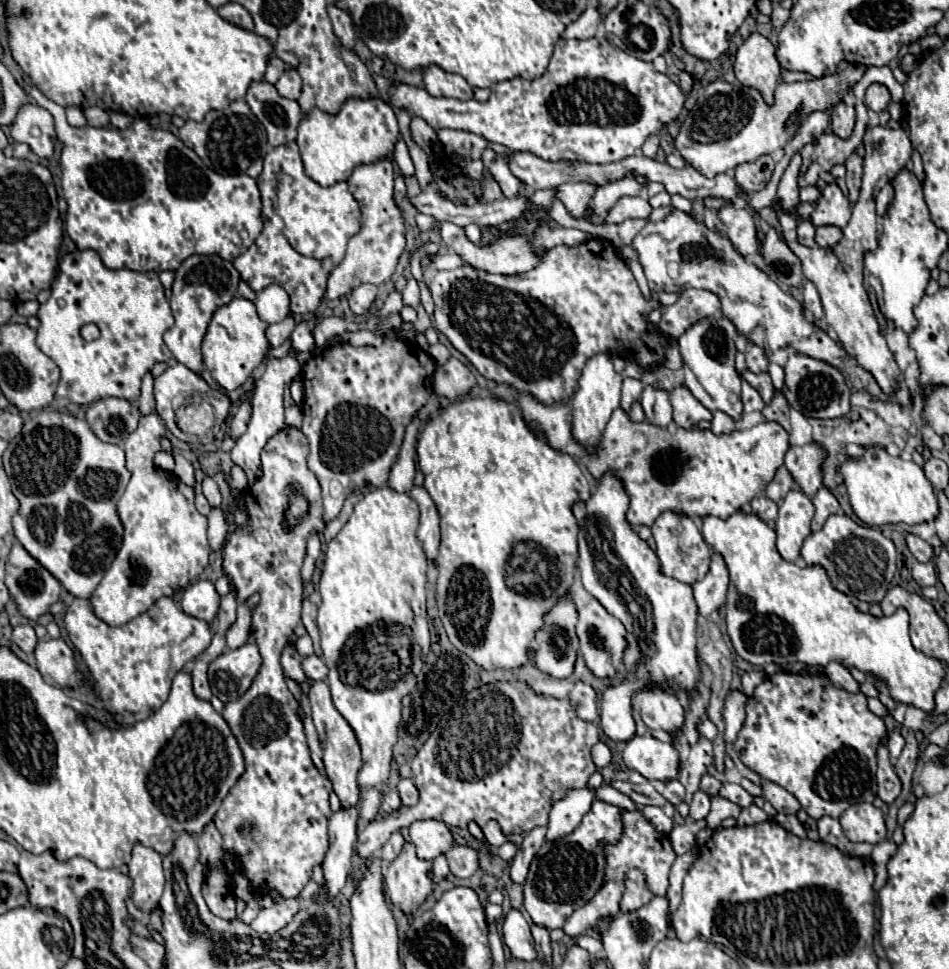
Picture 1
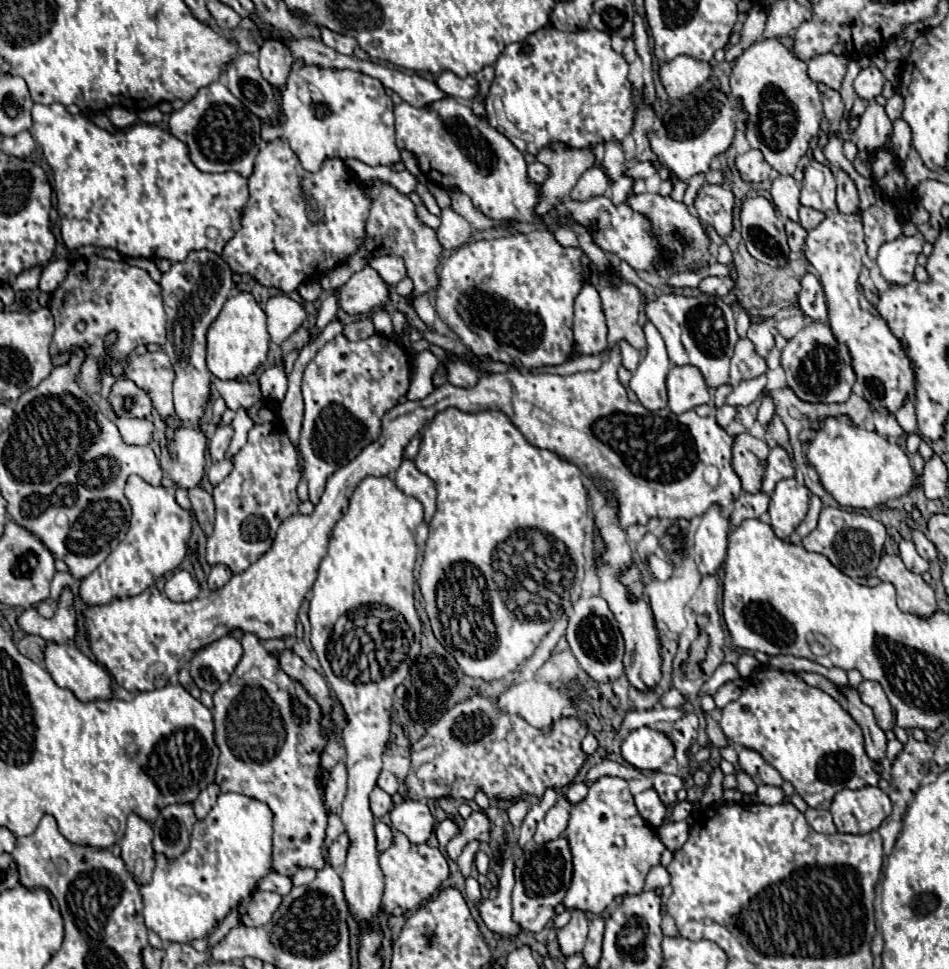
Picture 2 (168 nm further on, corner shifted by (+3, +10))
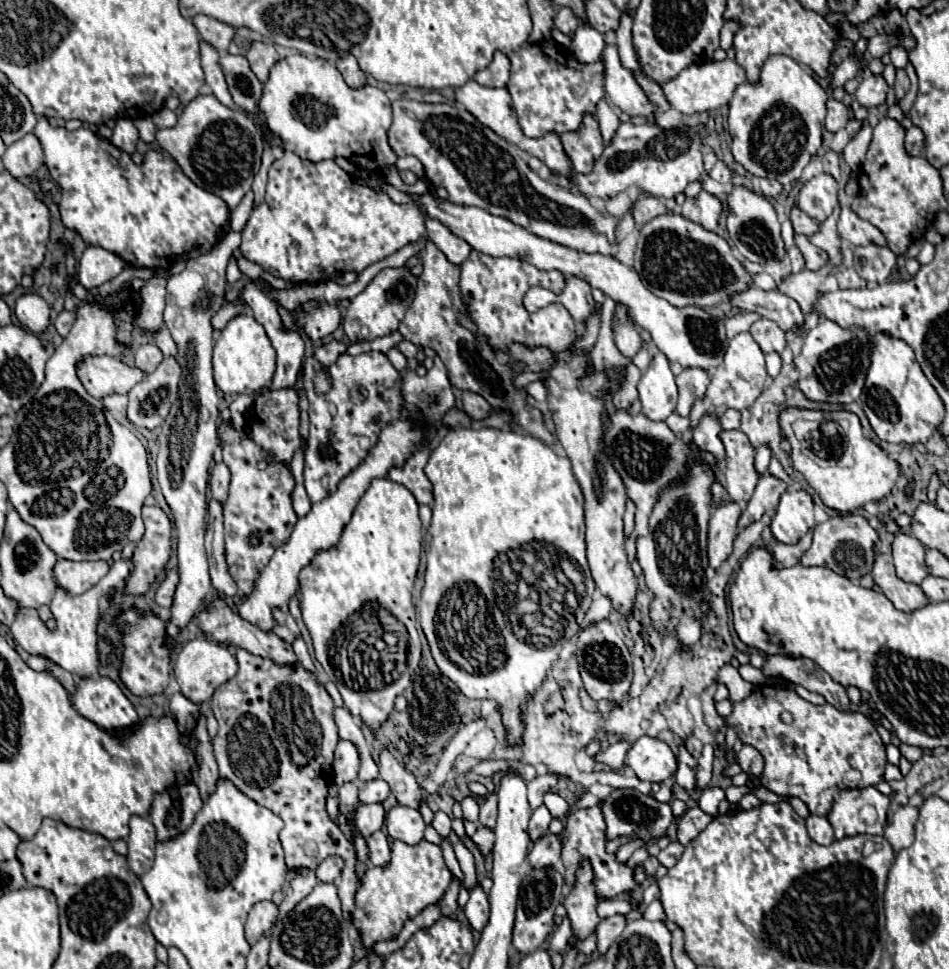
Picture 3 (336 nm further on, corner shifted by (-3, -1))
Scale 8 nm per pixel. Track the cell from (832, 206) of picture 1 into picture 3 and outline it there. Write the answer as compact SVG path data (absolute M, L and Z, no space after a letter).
M819 173L803 185L797 205L809 217L821 223L837 207L837 181L829 173Z

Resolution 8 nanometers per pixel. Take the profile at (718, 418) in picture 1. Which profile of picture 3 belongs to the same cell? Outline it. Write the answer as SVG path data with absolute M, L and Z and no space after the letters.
M727 409L725 415L721 417L721 427L723 429L739 429L739 419L741 419L741 413L737 409Z

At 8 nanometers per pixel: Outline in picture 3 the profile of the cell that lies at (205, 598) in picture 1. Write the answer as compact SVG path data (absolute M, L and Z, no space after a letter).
M169 569L165 579L161 581L161 585L155 591L155 603L159 607L171 607L171 599L173 599L173 591L175 591L175 583L177 583L177 571Z

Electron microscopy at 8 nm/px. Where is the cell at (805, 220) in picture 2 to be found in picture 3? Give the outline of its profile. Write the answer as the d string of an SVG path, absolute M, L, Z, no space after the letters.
M799 207L791 209L791 225L793 225L795 233L805 235L805 237L813 235L819 229L819 223L815 219L811 219L809 215L805 215L803 211L799 211Z

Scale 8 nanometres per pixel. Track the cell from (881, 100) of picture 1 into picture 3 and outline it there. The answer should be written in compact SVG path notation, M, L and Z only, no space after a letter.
M869 75L859 83L855 97L863 107L879 107L885 103L887 89L889 87L887 87L883 75Z

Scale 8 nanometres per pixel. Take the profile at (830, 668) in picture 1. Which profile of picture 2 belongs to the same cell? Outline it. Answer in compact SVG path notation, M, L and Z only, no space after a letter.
M863 680L857 691L861 700L872 708L879 726L885 732L892 730L894 726L892 708L881 685L874 681Z

